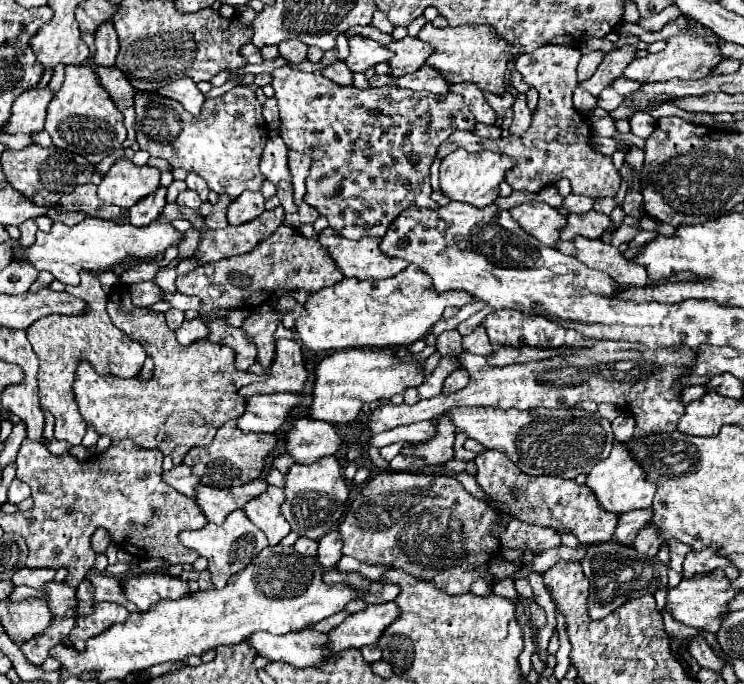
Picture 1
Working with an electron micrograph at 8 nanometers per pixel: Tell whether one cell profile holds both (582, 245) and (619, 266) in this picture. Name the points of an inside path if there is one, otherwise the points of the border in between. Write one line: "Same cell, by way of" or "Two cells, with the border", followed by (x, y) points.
Same cell, by way of (606, 259)

